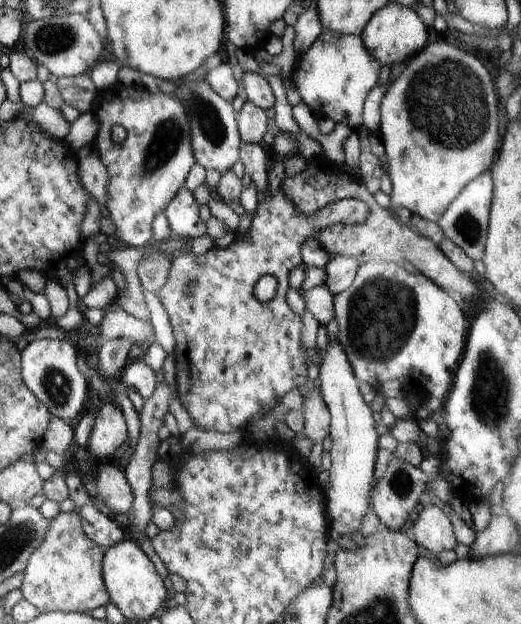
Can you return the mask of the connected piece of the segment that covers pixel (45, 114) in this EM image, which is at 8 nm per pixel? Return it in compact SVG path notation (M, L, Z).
M44 101L35 108L25 107L18 116L27 122L37 123L42 131L55 140L63 140L71 130L71 123L62 115L62 112L50 107Z

